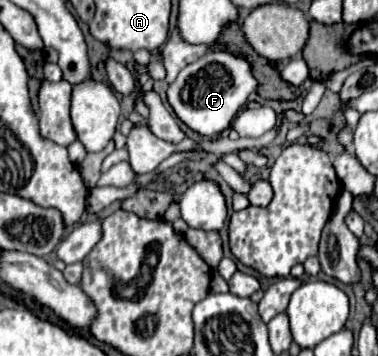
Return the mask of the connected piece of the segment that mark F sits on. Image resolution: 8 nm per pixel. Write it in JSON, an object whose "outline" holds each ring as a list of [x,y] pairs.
{"outline":[[[208,51],[196,63],[186,65],[174,83],[168,87],[168,103],[176,117],[202,137],[216,137],[228,125],[230,119],[246,105],[248,95],[256,91],[258,81],[244,57],[236,57],[228,51]]]}

